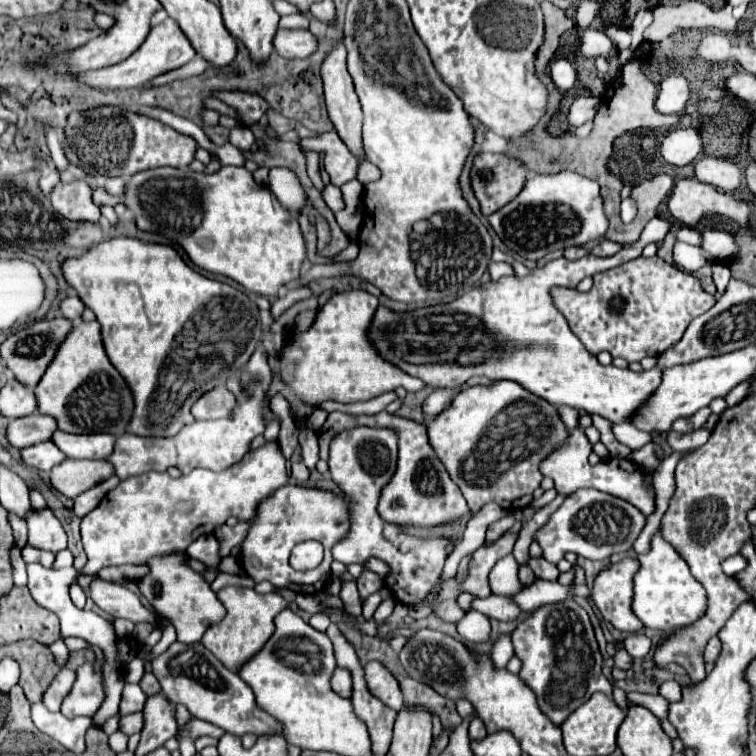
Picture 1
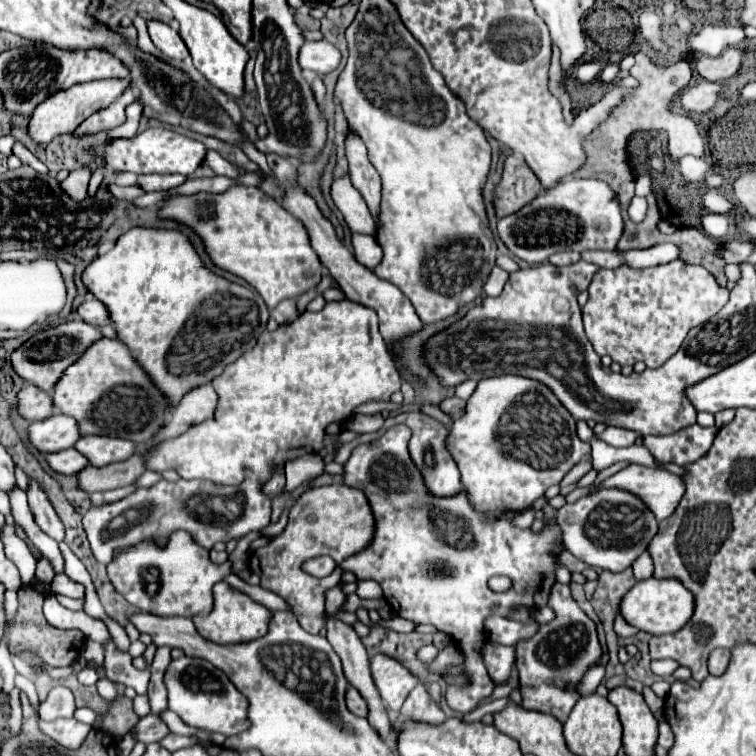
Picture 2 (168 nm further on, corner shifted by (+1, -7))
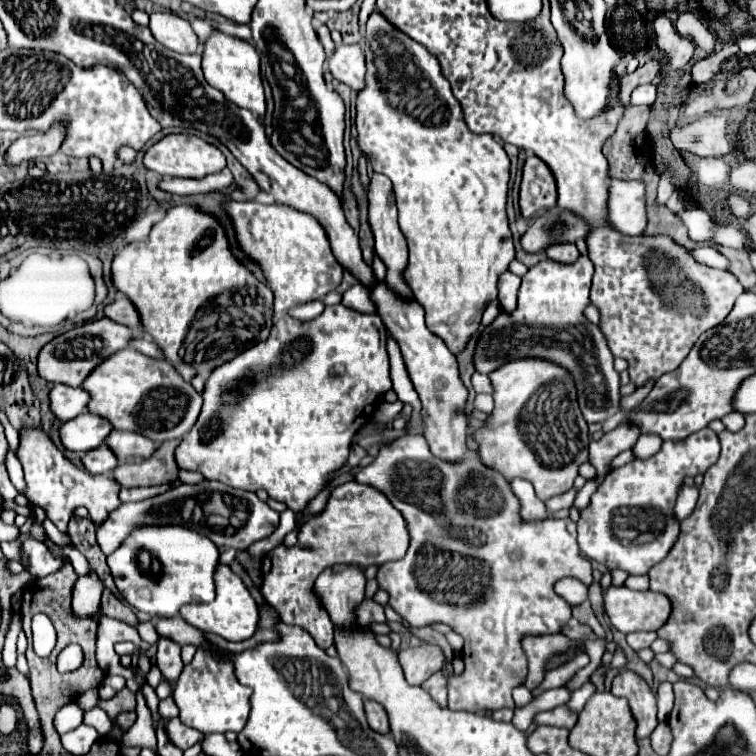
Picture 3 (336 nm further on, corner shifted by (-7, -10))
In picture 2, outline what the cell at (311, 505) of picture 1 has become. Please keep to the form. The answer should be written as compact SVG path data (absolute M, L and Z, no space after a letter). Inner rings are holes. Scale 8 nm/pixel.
M330 484L320 488L310 488L302 492L290 508L288 524L282 534L272 538L264 548L254 552L260 564L260 578L262 588L282 596L294 610L300 626L310 632L318 634L324 628L324 604L326 592L340 582L342 568L338 566L346 556L360 552L370 542L374 534L374 518L370 512L370 504L366 504L366 496L362 490L350 488L346 484ZM328 554L334 558L336 568L332 576L314 578L300 570L300 564L308 558Z

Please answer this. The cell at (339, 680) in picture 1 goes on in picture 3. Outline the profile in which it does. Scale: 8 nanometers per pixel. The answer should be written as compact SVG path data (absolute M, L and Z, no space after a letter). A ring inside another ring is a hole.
M364 701L364 709L366 709L366 719L368 719L368 725L374 729L374 731L380 731L380 733L390 733L390 727L388 727L388 715L384 711L382 705L378 705L376 701Z

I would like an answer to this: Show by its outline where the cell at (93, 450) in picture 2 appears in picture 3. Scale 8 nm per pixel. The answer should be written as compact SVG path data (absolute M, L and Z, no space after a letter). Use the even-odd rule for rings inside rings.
M112 431L106 445L112 447L122 463L128 463L128 459L130 463L142 463L142 459L148 459L156 451L156 443L136 431Z

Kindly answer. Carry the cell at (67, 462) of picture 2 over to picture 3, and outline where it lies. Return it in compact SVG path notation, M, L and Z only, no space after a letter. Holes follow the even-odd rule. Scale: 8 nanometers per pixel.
M102 445L102 447L96 447L90 453L86 453L82 463L90 473L112 473L118 465L118 459L108 445Z

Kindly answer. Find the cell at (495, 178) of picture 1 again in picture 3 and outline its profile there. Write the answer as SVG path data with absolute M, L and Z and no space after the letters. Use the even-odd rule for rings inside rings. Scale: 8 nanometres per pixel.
M528 155L522 171L520 209L526 219L532 219L540 209L552 209L558 199L556 179L550 167L536 155Z

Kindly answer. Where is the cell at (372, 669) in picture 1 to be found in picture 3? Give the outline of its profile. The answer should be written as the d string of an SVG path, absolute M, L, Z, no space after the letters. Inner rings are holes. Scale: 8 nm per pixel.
M422 643L420 647L400 649L398 659L404 669L404 677L410 685L420 685L430 675L440 671L444 665L442 649L432 643Z

